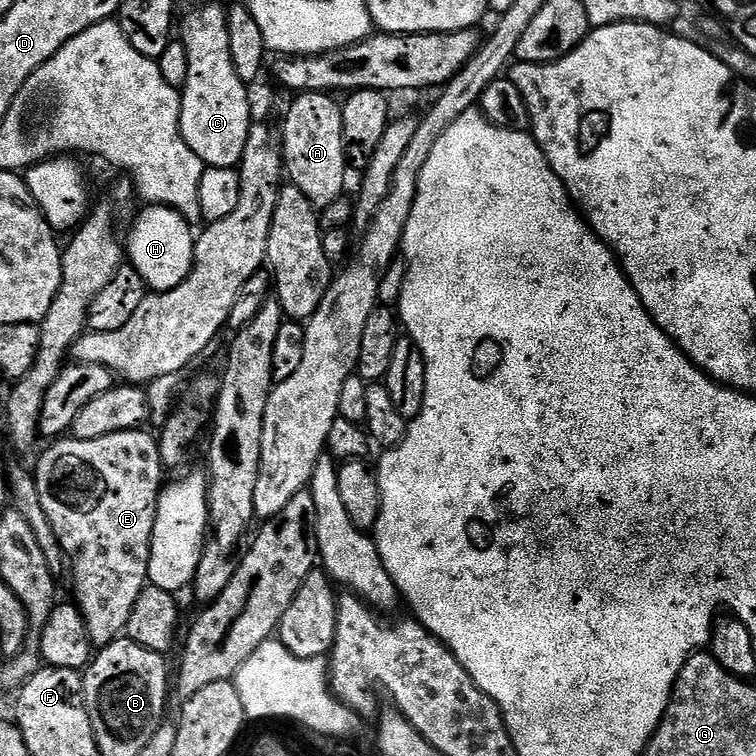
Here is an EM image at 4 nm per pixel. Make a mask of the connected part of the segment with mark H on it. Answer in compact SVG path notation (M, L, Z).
M150 204L141 209L131 221L132 229L126 232L126 260L131 268L138 270L152 292L165 292L188 279L196 249L194 228L173 208Z

